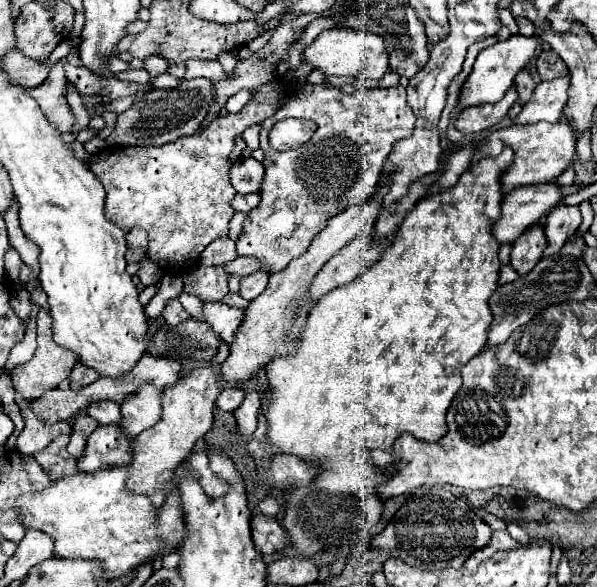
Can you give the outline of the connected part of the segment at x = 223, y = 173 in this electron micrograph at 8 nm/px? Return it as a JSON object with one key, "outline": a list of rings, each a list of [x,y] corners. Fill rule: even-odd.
{"outline":[[[275,78],[257,90],[253,90],[253,98],[243,106],[237,114],[227,114],[223,118],[215,118],[207,128],[199,134],[179,138],[165,146],[129,146],[129,148],[105,148],[99,156],[93,158],[89,168],[105,186],[105,216],[121,230],[125,228],[145,228],[149,234],[149,250],[147,258],[153,260],[159,268],[189,268],[197,264],[201,252],[217,238],[227,238],[229,234],[229,220],[233,218],[235,210],[231,206],[233,196],[237,190],[233,188],[229,174],[231,162],[229,156],[235,150],[235,138],[243,134],[247,126],[261,124],[265,118],[273,116],[285,102],[289,100],[289,86]]]}

